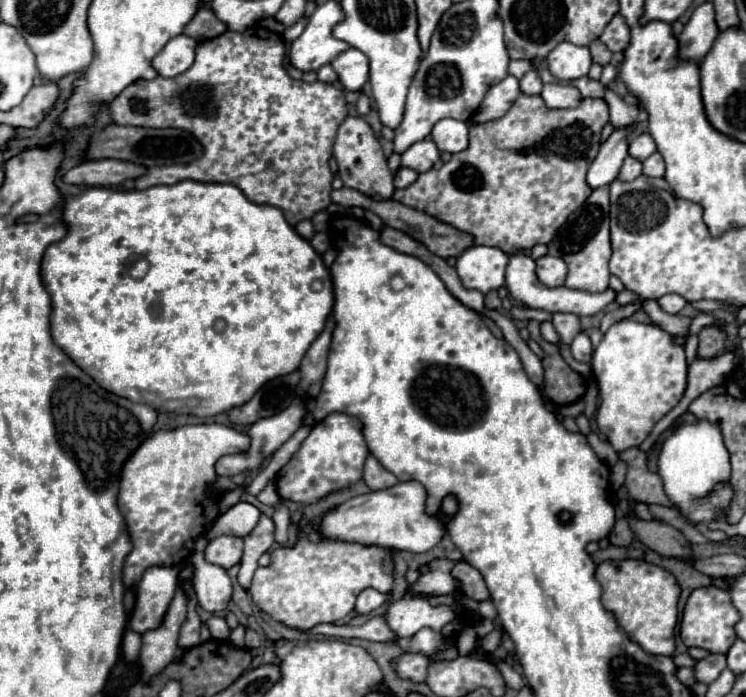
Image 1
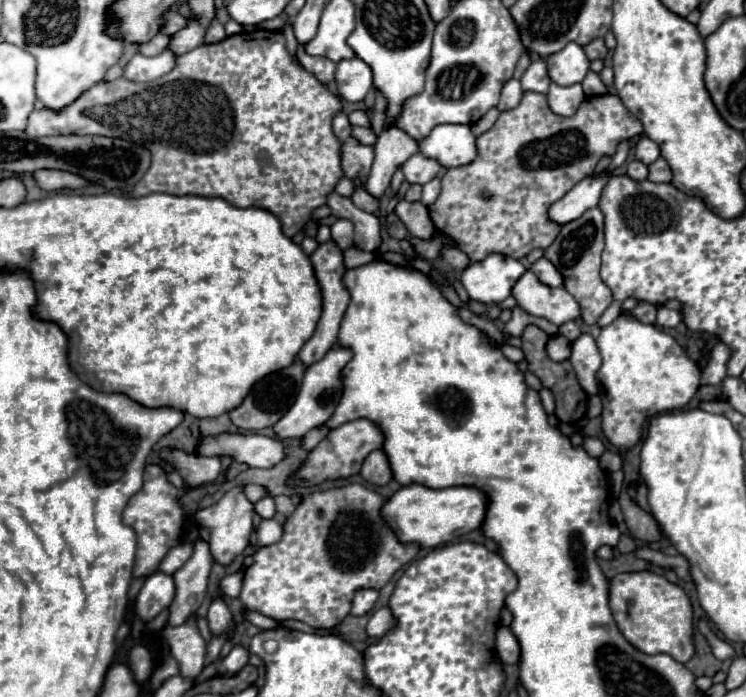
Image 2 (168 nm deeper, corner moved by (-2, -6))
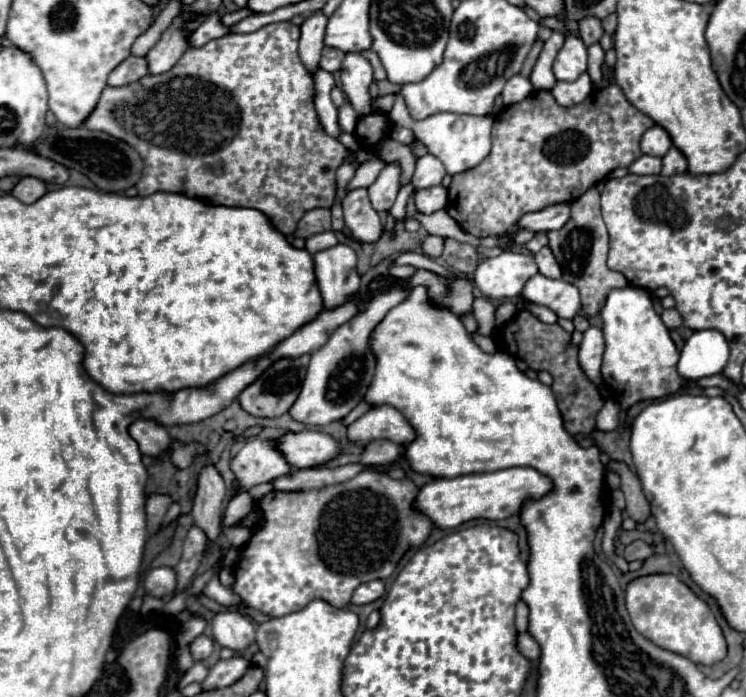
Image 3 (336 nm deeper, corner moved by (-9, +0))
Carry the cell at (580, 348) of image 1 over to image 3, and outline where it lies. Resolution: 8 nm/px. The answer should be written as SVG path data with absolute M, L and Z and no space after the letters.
M590 326L584 332L584 338L580 342L580 366L584 374L594 382L600 384L600 364L604 354L604 336L602 330L596 326Z

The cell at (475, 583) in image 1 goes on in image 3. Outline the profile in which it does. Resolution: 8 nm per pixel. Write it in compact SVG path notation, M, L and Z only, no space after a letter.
M520 600L518 606L516 606L516 628L520 632L528 630L528 606L526 606L524 600Z

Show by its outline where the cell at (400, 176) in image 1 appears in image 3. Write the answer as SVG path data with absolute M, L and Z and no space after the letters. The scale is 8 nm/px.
M434 186L430 190L418 190L416 192L416 208L422 214L432 214L440 208L444 208L448 202L448 192L444 186Z

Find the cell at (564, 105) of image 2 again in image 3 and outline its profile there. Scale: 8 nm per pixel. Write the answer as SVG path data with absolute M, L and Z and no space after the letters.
M582 72L574 82L556 82L552 94L560 106L576 106L592 92L592 80L588 72Z

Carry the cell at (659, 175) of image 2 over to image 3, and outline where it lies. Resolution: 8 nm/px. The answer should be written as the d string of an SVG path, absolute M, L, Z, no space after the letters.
M672 146L668 150L668 154L662 158L662 176L674 176L674 174L684 174L688 170L688 162L684 158L684 154Z

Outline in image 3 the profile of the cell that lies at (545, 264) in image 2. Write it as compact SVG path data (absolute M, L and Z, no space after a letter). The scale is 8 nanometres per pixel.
M544 246L538 254L534 254L534 258L536 258L536 264L538 264L540 274L544 274L546 278L562 278L560 266L558 266L558 262L552 256L552 250L548 246Z

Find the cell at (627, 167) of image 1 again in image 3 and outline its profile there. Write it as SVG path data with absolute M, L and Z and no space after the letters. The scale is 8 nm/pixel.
M646 154L628 166L630 174L660 174L660 170L662 170L662 158Z

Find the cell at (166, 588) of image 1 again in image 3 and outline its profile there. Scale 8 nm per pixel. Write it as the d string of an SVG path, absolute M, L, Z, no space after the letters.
M160 566L160 568L150 570L144 580L146 594L156 596L156 598L172 594L174 588L176 588L176 572L168 566Z

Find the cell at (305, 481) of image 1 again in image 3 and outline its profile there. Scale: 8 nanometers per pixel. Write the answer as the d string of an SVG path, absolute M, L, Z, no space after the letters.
M374 406L362 418L348 426L348 438L360 446L366 446L370 438L386 438L400 446L408 446L416 432L408 420L394 406Z

